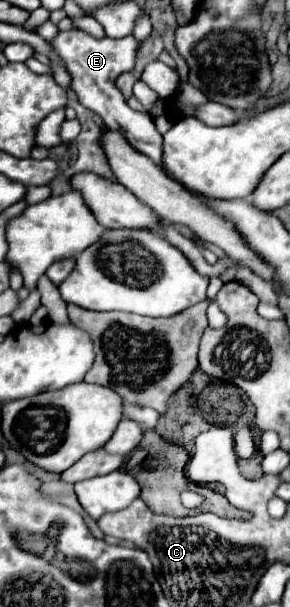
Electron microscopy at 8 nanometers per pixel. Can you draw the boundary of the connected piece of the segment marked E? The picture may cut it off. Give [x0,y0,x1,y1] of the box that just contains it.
[52,30,164,168]

